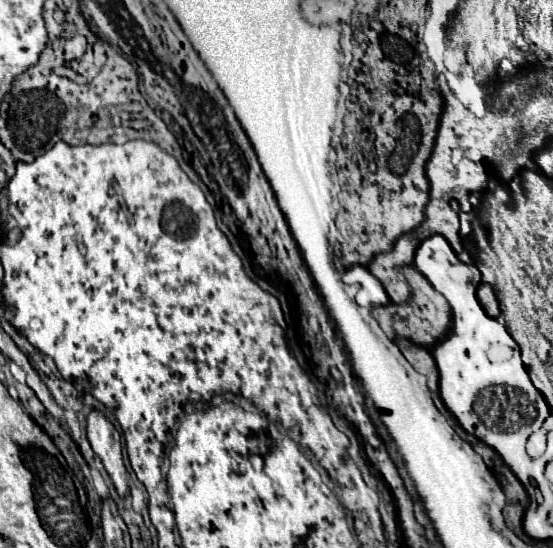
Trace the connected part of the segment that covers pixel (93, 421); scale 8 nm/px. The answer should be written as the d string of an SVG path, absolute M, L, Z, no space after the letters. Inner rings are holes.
M91 410L87 416L87 438L91 442L93 452L101 458L107 474L111 476L117 494L123 498L129 492L127 470L121 456L121 440L119 432L115 432L113 424L105 420L105 416L97 410Z

